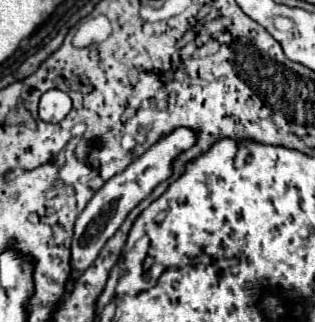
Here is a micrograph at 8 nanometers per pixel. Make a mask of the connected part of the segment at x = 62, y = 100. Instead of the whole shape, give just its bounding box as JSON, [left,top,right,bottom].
[39,89,71,123]

